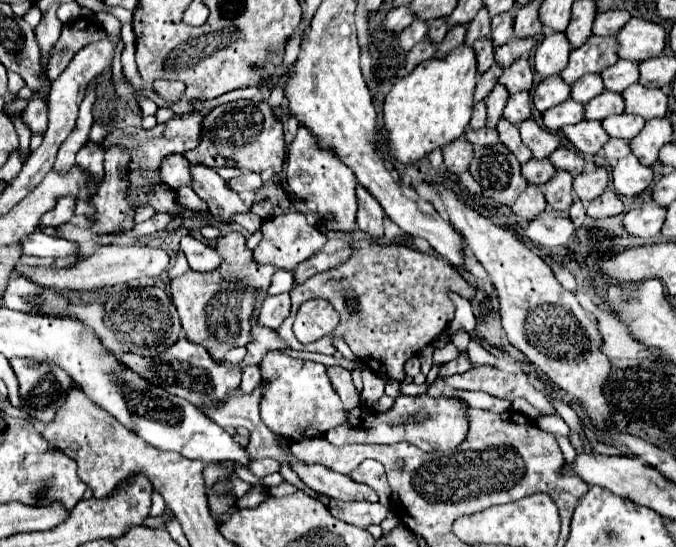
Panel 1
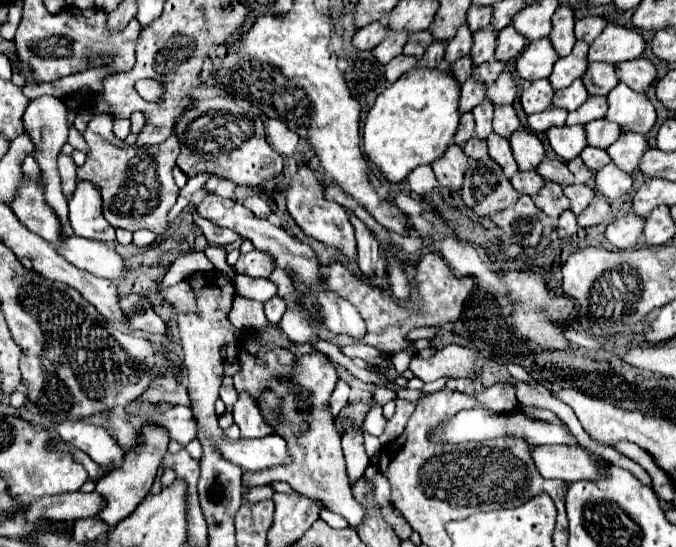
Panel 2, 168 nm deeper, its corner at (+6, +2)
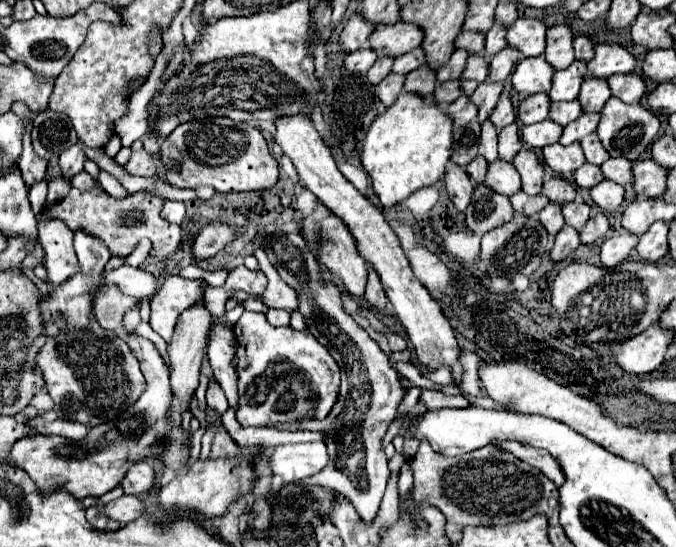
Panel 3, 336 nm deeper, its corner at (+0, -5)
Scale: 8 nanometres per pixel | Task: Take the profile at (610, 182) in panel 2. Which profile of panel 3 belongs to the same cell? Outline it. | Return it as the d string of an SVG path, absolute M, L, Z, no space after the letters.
M602 180L590 190L590 198L594 200L596 206L600 206L606 212L614 212L622 202L624 202L624 188L618 186L616 182Z

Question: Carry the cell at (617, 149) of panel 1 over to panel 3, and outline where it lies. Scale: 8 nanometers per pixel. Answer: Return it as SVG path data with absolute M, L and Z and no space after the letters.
M586 162L586 164L582 164L582 166L576 170L574 180L576 180L576 184L578 184L580 188L592 188L592 186L600 184L600 182L604 180L604 176L602 176L602 172L600 172L598 166Z

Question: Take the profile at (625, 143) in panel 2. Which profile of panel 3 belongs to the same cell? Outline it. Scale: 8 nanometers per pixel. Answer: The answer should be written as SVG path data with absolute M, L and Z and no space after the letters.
M608 158L602 166L600 166L602 174L606 180L612 180L620 186L632 184L634 176L632 176L632 164L626 158Z

